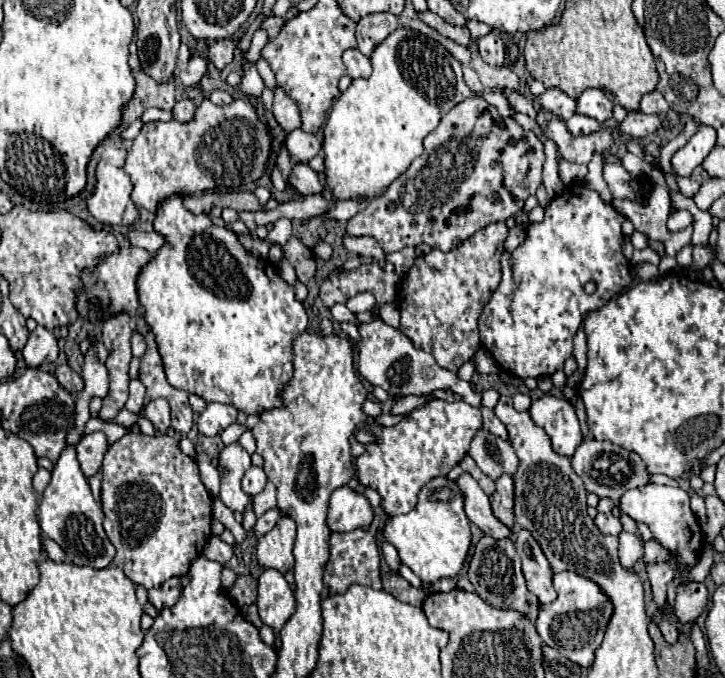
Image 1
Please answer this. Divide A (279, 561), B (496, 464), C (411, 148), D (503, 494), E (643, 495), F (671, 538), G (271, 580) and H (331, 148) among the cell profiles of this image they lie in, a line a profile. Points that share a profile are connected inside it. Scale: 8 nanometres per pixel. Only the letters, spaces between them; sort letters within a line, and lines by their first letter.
A
B
C H
D
E F
G

